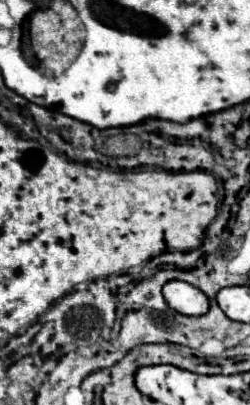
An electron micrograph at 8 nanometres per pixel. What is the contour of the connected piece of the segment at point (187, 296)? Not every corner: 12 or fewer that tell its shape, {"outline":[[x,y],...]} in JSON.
{"outline":[[168,281],[164,299],[182,315],[204,315],[208,297],[186,281]]}

